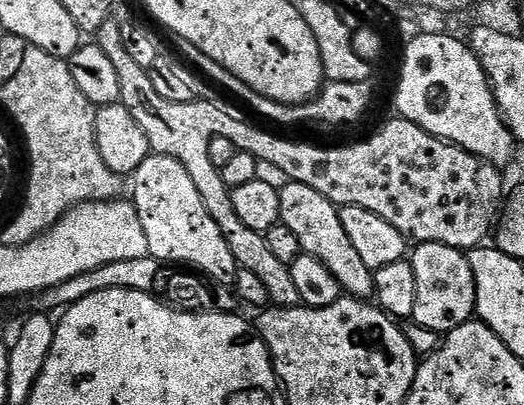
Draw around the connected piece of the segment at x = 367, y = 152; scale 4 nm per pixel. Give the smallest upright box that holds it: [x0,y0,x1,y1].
[261,116,507,252]

